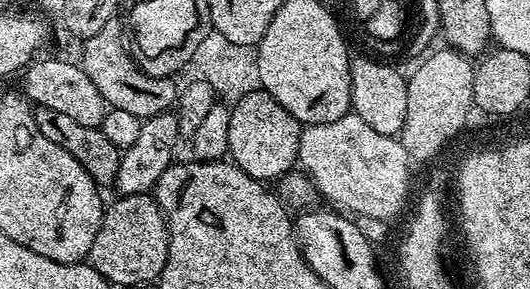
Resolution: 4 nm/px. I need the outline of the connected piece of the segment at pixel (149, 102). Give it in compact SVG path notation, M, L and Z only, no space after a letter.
M119 17L111 18L96 35L83 39L84 51L78 57L79 65L84 67L86 76L90 76L94 88L102 92L109 107L123 108L141 120L169 113L176 105L178 86L171 82L171 77L147 74L130 50L128 55L124 38L126 42L125 23Z

